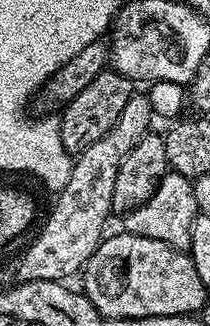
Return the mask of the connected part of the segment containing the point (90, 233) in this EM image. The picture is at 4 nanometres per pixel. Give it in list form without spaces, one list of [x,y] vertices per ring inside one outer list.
[[[135,93],[125,103],[116,123],[97,142],[82,150],[72,162],[67,183],[58,192],[56,203],[35,241],[28,247],[18,267],[19,281],[67,281],[87,264],[93,251],[105,236],[105,225],[111,215],[111,201],[117,170],[125,157],[150,132],[153,108],[146,94]]]

